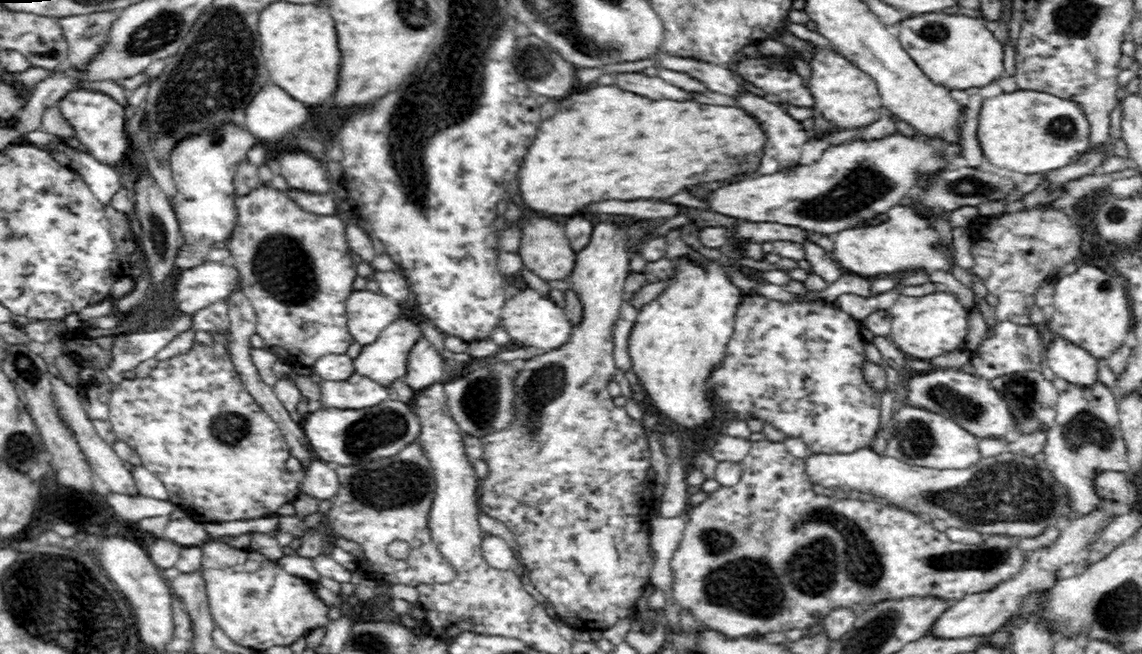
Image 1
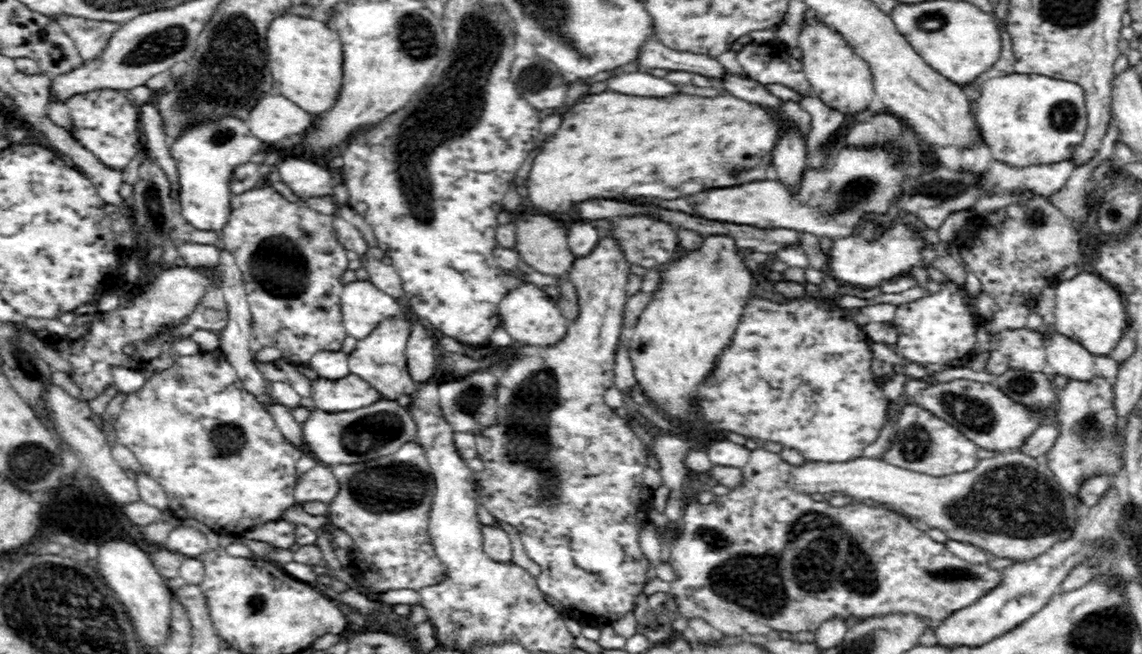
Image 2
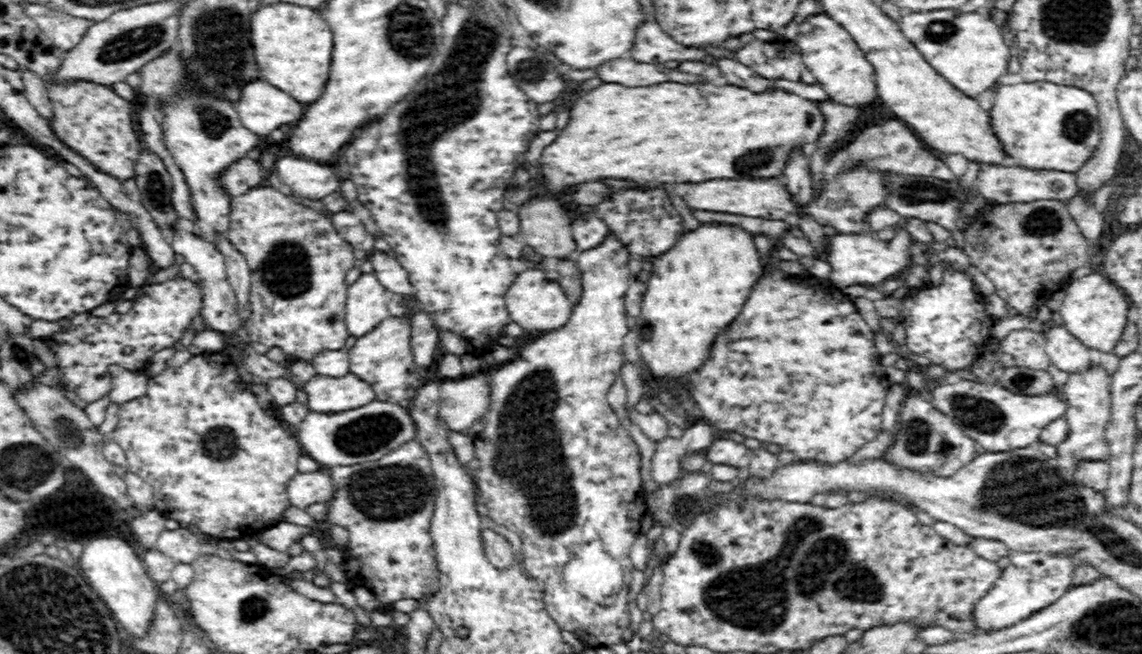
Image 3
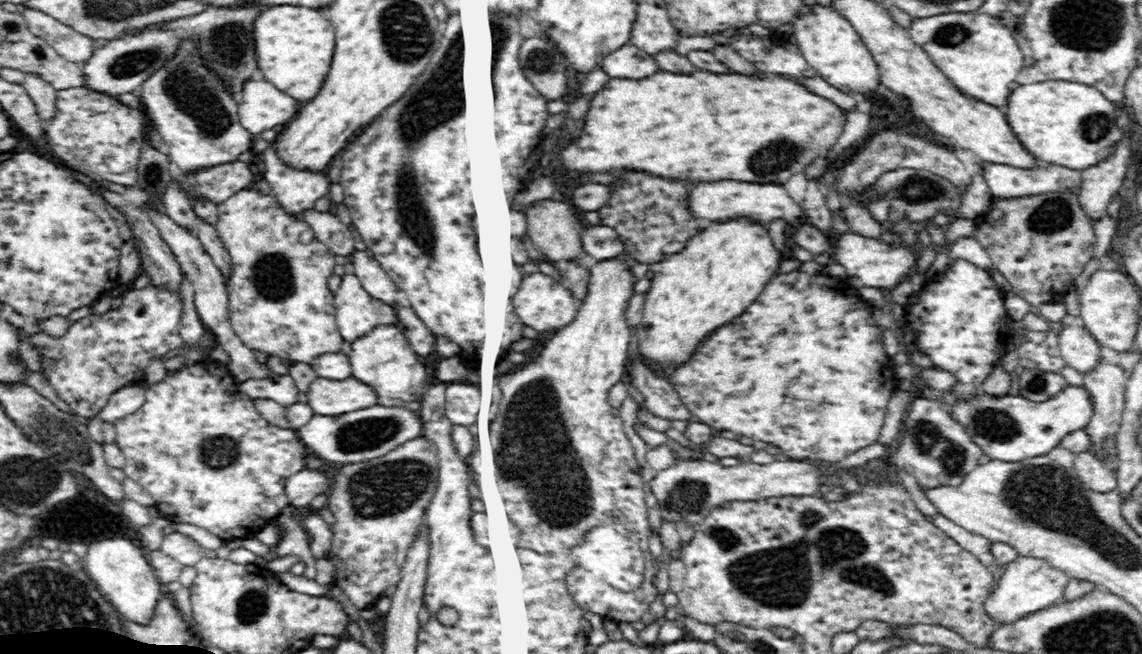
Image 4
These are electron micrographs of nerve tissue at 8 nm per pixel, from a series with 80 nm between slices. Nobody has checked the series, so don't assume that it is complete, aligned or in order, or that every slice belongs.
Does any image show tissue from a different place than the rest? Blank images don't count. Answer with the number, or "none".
none

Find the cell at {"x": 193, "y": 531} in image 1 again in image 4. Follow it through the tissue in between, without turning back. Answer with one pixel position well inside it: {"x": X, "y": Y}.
{"x": 183, "y": 549}

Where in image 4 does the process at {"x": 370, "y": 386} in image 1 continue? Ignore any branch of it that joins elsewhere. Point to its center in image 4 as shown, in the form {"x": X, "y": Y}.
{"x": 328, "y": 398}

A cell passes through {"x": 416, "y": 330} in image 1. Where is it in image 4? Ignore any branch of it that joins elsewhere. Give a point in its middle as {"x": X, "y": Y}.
{"x": 387, "y": 363}

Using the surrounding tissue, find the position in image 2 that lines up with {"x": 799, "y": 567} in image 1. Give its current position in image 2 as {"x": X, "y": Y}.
{"x": 797, "y": 567}

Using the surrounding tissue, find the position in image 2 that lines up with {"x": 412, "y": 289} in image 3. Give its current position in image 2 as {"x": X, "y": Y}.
{"x": 405, "y": 297}

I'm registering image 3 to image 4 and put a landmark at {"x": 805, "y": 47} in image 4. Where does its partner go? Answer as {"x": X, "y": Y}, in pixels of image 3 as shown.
{"x": 805, "y": 51}

